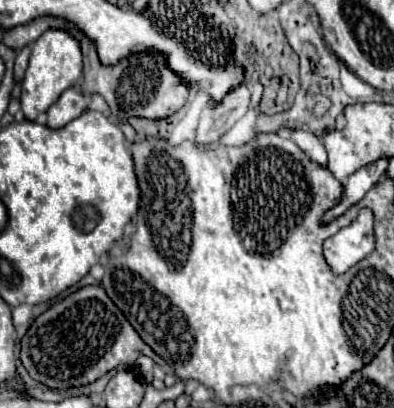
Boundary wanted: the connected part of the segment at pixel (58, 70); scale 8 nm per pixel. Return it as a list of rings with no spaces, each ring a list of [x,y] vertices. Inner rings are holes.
[[[48,28],[32,44],[28,70],[22,80],[20,104],[22,104],[24,116],[28,120],[36,120],[40,112],[46,112],[48,106],[54,104],[54,100],[58,100],[58,96],[62,94],[62,88],[70,88],[70,84],[76,84],[80,74],[82,74],[82,52],[80,52],[78,40],[70,36],[66,30]]]

